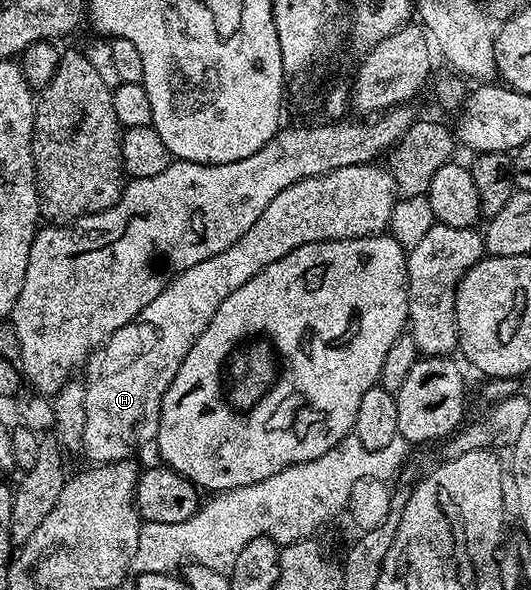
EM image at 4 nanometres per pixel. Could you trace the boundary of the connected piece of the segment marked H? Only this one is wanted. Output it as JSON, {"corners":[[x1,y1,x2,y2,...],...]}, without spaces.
{"corners":[[357,163,329,171,326,175,317,175,294,183,284,189,284,193,272,197,272,205,268,205,268,209,256,217,256,225,252,225,252,229,248,229,240,241,224,249,224,253,216,253,216,257,208,257,208,261,200,261,200,265,192,265,192,269,179,271,173,276,164,290,148,301,148,305,144,305,137,319,116,329,116,333,112,333,112,337,108,337,97,351,93,351,84,364,86,392,82,451,91,459,89,462,94,465,119,463,121,459,131,458,137,447,145,443,153,444,157,440,162,398,168,385,172,385,172,377,176,377,184,357,188,357,188,349,192,349,200,333,204,333,216,309,220,309,223,301,236,289,240,289,240,285,272,265,272,261,280,261,280,257,292,253,292,249,305,243,319,243,325,239,354,239,358,235,385,232,395,202,394,178,385,166]]}

